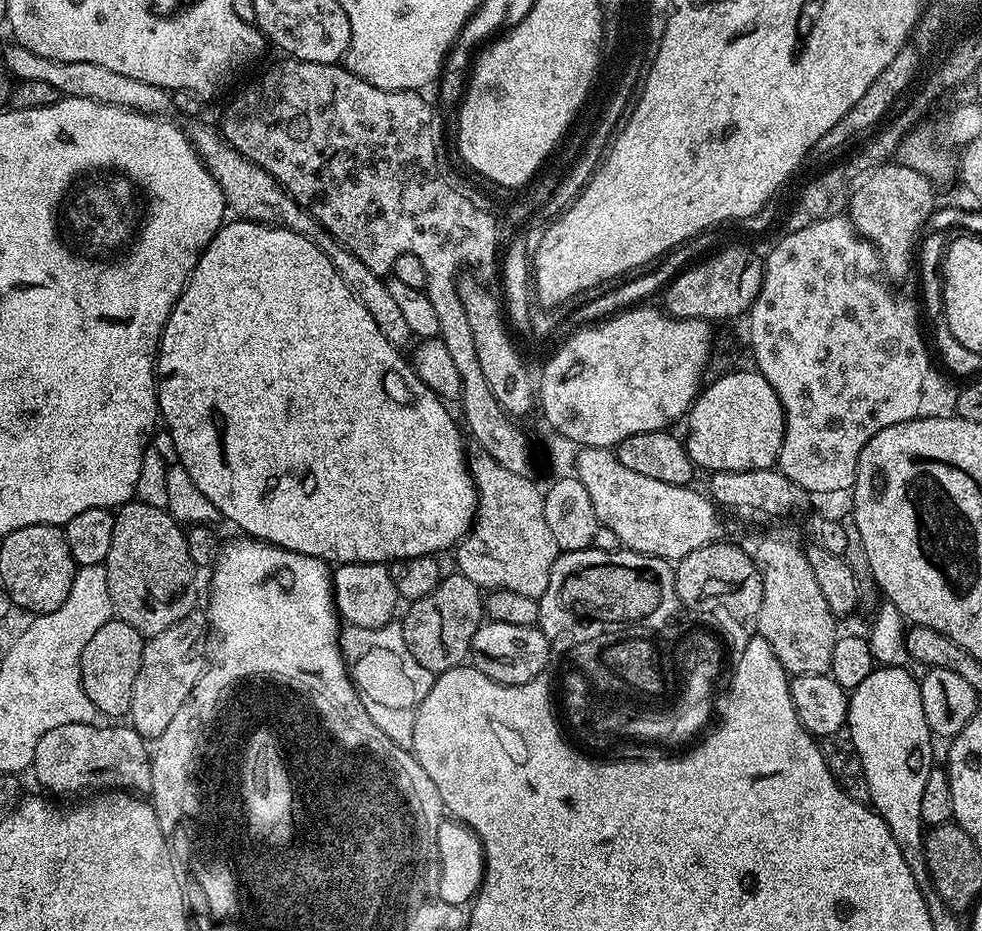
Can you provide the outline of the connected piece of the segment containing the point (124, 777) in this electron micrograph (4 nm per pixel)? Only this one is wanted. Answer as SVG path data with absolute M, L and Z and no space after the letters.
M93 722L91 724L67 724L66 726L54 726L54 730L42 734L38 746L34 746L34 758L32 759L31 775L36 775L36 780L44 788L57 792L60 796L68 796L79 788L96 788L92 790L140 790L136 788L151 789L152 786L152 762L150 759L150 748L144 737L139 736L127 723L124 722Z

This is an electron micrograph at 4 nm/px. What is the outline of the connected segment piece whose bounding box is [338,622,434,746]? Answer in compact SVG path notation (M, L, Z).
M393 622L381 628L348 626L341 631L338 643L352 685L362 706L366 706L366 714L376 720L378 730L386 738L395 744L411 745L416 711L426 694L430 694L434 675L407 650L400 624Z

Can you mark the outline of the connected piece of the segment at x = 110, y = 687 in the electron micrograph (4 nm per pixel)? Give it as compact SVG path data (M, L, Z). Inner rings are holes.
M113 618L100 627L86 642L80 659L80 677L86 690L86 698L94 702L97 713L104 718L124 718L130 710L130 694L134 691L134 678L138 678L138 666L142 662L142 650L146 640L134 626Z

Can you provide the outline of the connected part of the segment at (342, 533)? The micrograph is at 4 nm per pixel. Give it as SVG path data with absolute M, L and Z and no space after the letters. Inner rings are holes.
M236 218L236 219L233 219L233 220L232 220L232 222L233 222L233 224L231 224L231 222L228 222L228 223L225 223L225 224L224 224L224 225L223 225L223 226L222 226L222 227L221 227L221 228L220 228L220 229L219 229L219 230L218 230L218 231L216 231L216 236L215 236L215 238L214 238L214 239L212 239L212 241L210 241L210 242L209 242L209 243L208 243L208 245L207 245L207 246L206 246L206 250L205 250L205 251L204 251L204 253L202 253L202 254L201 254L201 256L200 256L200 257L199 257L199 258L198 258L198 262L197 262L197 263L196 263L196 265L195 265L195 266L194 266L194 270L193 270L193 271L192 271L192 273L191 273L191 274L189 274L189 276L188 276L188 281L186 281L186 282L185 282L185 284L184 284L184 289L183 289L183 290L182 290L182 294L181 294L181 295L180 295L180 296L179 296L179 298L177 298L177 300L176 300L176 305L175 305L175 306L174 306L174 307L172 307L172 313L171 313L171 314L170 314L170 315L168 315L168 320L167 320L167 322L166 322L166 323L164 323L164 329L163 329L163 330L162 330L162 334L161 334L161 335L160 335L160 347L159 347L159 349L158 349L158 355L157 355L157 357L156 357L156 382L157 382L157 385L156 385L156 406L157 406L157 409L158 409L158 416L159 416L159 419L160 419L160 420L161 420L161 421L162 421L162 424L163 424L163 427L164 427L164 424L165 424L165 426L166 426L166 427L168 427L168 432L169 432L169 434L170 434L170 435L172 435L172 444L173 444L173 446L174 446L174 447L176 447L176 452L177 452L177 454L178 454L178 455L180 455L180 456L177 456L177 457L178 457L178 463L180 463L180 465L181 465L181 466L182 466L182 467L183 467L183 468L184 468L184 469L185 469L185 470L186 470L186 474L190 474L190 478L194 478L194 486L198 486L198 490L202 490L202 494L206 494L206 498L210 498L210 502L211 502L211 503L212 503L212 504L213 504L213 506L214 506L214 507L216 507L216 510L217 510L217 513L219 513L219 515L220 515L220 516L221 516L221 517L223 517L223 516L225 516L225 518L226 518L226 519L228 519L228 520L229 520L229 522L230 522L230 523L232 523L232 524L237 524L237 526L238 526L238 527L240 527L240 528L241 528L241 530L242 530L242 531L244 531L244 532L241 532L241 533L243 533L243 535L244 535L244 536L245 536L245 537L248 537L248 538L255 538L255 539L258 539L258 540L263 540L263 541L265 541L265 542L267 542L267 543L270 543L270 544L276 544L276 545L278 545L278 546L279 546L279 547L280 547L280 548L285 548L285 549L286 549L286 550L294 550L294 551L295 551L295 552L297 552L297 553L298 553L298 554L306 554L306 555L307 555L307 556L313 556L313 557L314 557L314 558L318 558L318 559L319 559L319 560L323 560L323 561L325 561L325 562L327 562L327 563L328 563L328 564L329 564L329 565L332 565L332 566L339 566L339 565L341 565L341 564L388 564L388 563L389 563L389 562L391 562L391 561L394 561L394 560L401 560L401 559L402 559L402 558L418 558L418 557L419 557L419 556L436 556L436 555L437 555L437 554L441 554L441 553L440 553L440 552L444 552L444 551L446 551L446 550L447 550L447 548L448 548L448 551L449 551L449 550L452 550L452 549L455 549L455 547L456 547L456 545L457 545L457 544L459 544L459 543L460 543L460 541L461 541L461 540L463 540L463 539L464 539L464 535L466 535L466 533L468 533L468 529L469 529L469 528L471 528L471 527L472 527L472 522L473 522L473 520L475 520L475 518L476 518L476 487L475 487L475 486L474 486L474 482L473 482L473 481L472 481L472 475L471 475L471 474L470 474L470 473L468 473L468 457L467 457L467 455L466 455L466 447L465 447L465 448L464 448L464 440L465 440L465 437L464 437L464 436L463 436L463 435L462 435L462 428L461 428L461 425L460 425L460 424L459 424L459 423L458 423L458 420L457 420L457 424L458 424L458 425L456 425L456 420L455 420L455 418L454 418L454 417L452 417L452 416L451 416L451 414L450 414L450 413L448 413L448 408L449 408L449 405L448 405L448 404L447 404L447 403L445 403L445 401L443 401L443 400L441 400L441 399L440 399L440 397L439 397L439 396L435 396L435 394L434 394L434 393L432 393L432 391L431 391L431 390L430 390L430 389L428 389L428 387L427 387L427 386L426 386L426 385L424 385L424 383L422 383L422 381L421 381L421 380L420 380L420 378L419 378L419 376L417 376L417 375L416 375L416 373L415 373L415 371L413 371L413 369L412 369L412 368L411 368L411 367L409 367L409 365L408 365L408 364L407 364L407 363L406 363L406 360L405 360L405 364L406 364L406 365L404 365L404 360L403 360L403 358L402 358L402 357L400 357L400 356L403 356L403 355L402 355L402 352L401 352L401 349L399 349L399 348L395 348L395 347L394 347L394 345L392 345L392 344L391 344L391 342L390 342L390 341L388 341L388 339L387 339L387 338L386 338L386 334L382 334L382 330L378 330L378 322L374 322L374 318L370 318L370 310L366 310L366 306L362 306L362 302L361 302L361 301L360 301L360 300L359 300L359 299L358 299L358 298L357 298L357 296L356 296L356 293L354 293L354 292L352 292L352 291L351 291L351 290L350 290L350 286L346 286L346 282L342 282L342 278L341 278L341 277L340 277L340 275L339 275L339 274L338 274L338 270L337 270L337 269L336 269L336 267L335 267L335 266L334 266L334 265L332 265L332 263L331 263L331 262L330 262L330 258L329 258L329 257L328 257L328 255L326 255L326 254L325 254L325 252L323 252L323 251L322 251L322 250L321 250L321 249L320 249L320 245L319 245L319 243L317 243L317 241L316 241L316 240L315 240L315 239L313 239L313 240L311 240L311 239L312 239L312 238L313 238L313 237L312 237L312 236L311 236L311 235L308 235L308 234L305 234L305 233L303 233L303 232L295 232L295 231L294 231L294 230L290 230L290 229L289 229L289 228L285 228L285 227L283 227L283 226L273 226L273 225L271 225L271 224L257 224L257 223L256 223L256 222L254 222L254 221L252 221L252 220L244 220L244 219L239 219L239 218ZM264 484L269 484L269 486L270 486L270 487L272 487L272 489L270 489L270 490L269 490L269 492L264 492Z

